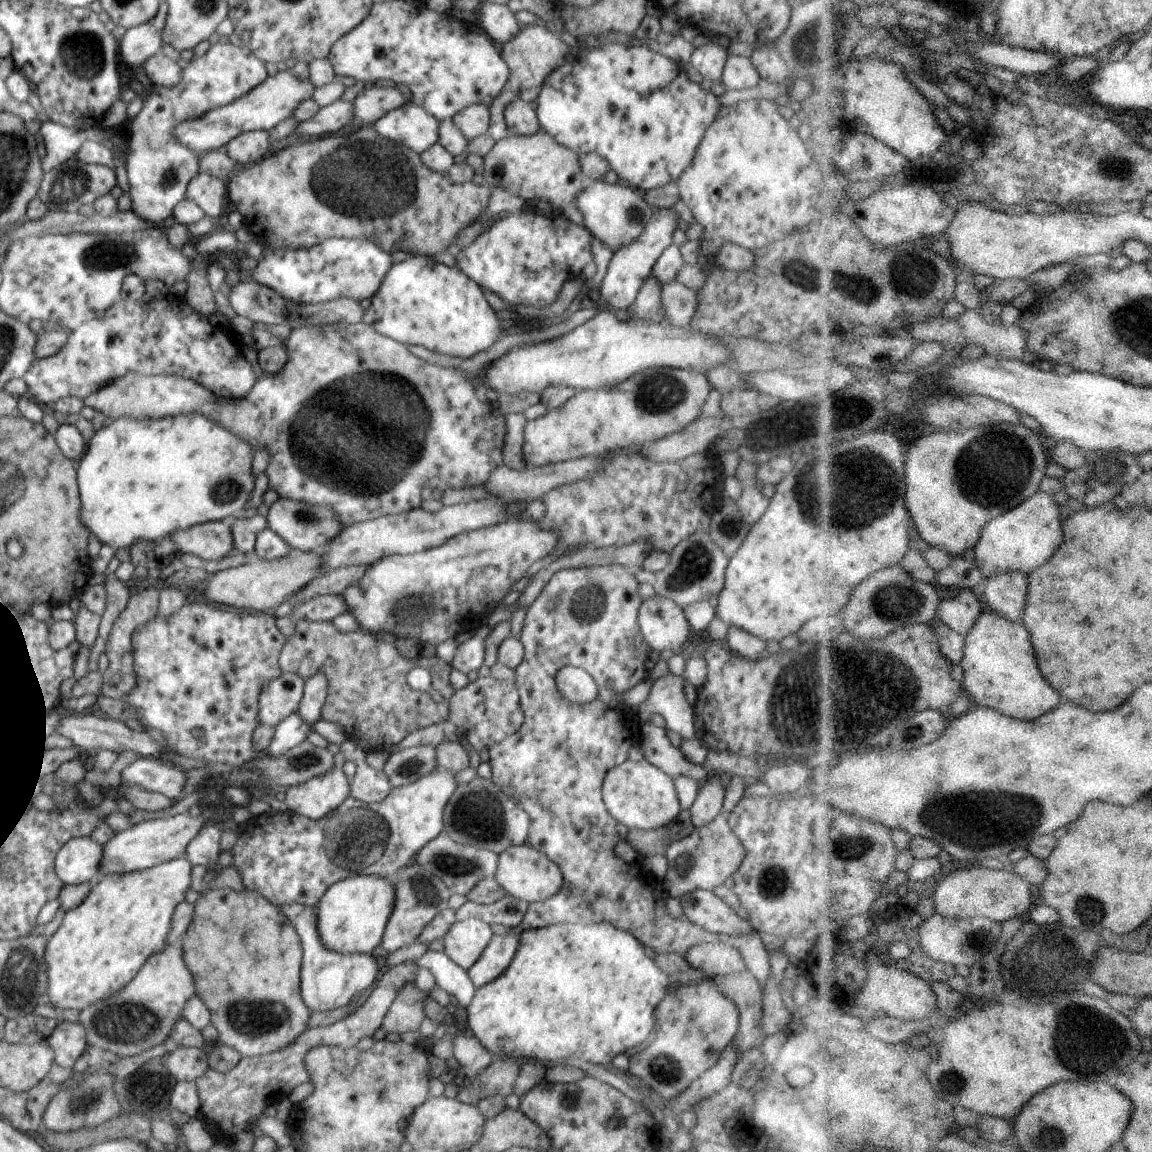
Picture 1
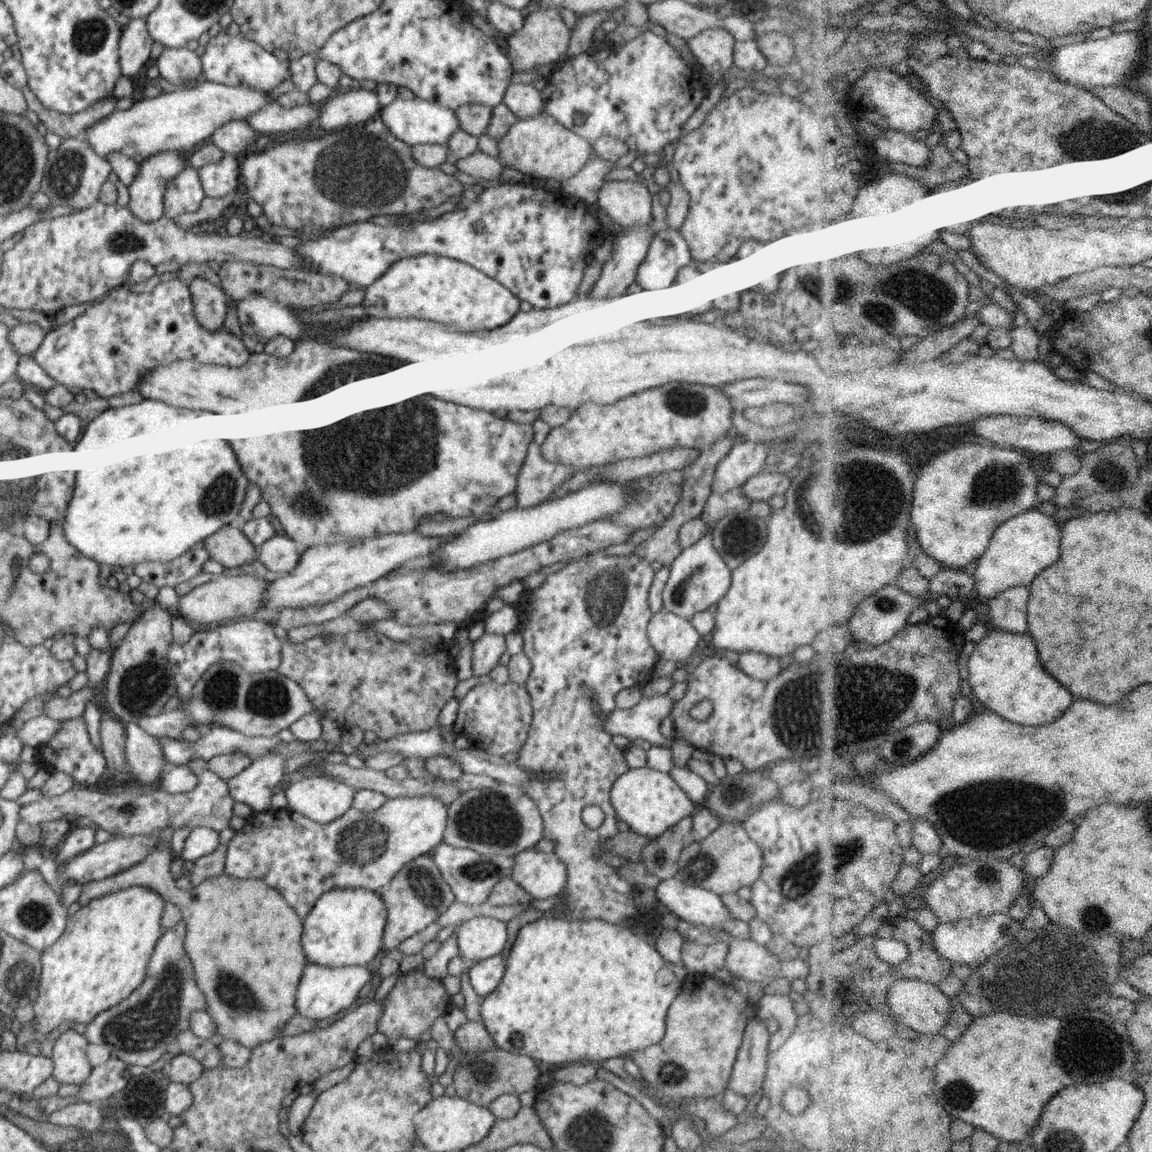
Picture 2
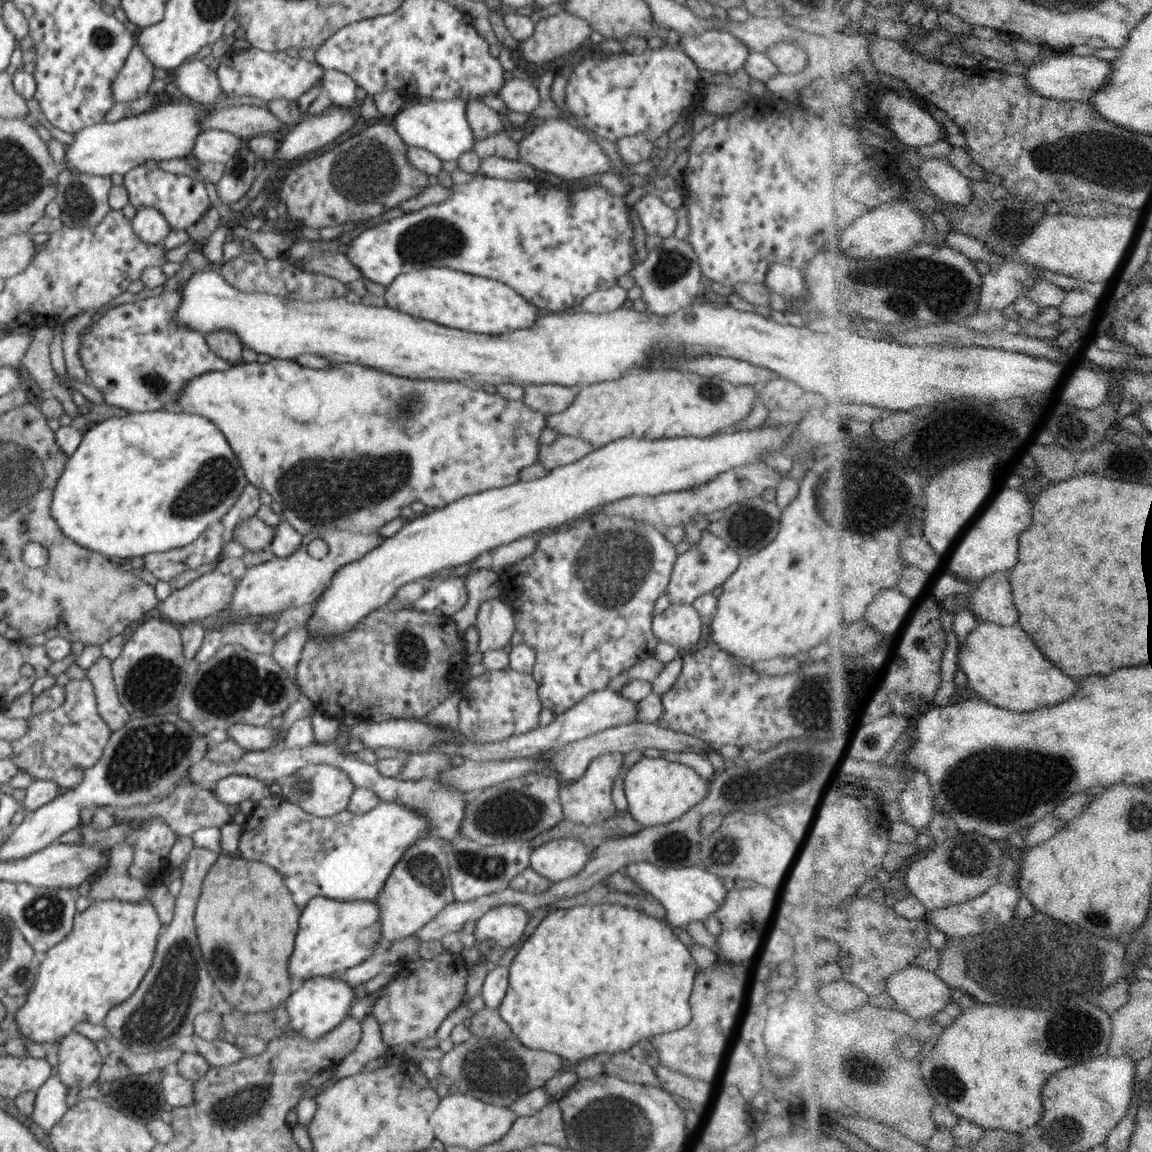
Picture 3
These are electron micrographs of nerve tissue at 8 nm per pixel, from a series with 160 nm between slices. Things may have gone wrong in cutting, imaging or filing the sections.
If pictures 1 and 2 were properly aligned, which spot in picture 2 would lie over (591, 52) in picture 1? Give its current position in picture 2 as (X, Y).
(589, 45)

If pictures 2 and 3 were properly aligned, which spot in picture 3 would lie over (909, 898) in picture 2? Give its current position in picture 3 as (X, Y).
(895, 883)

